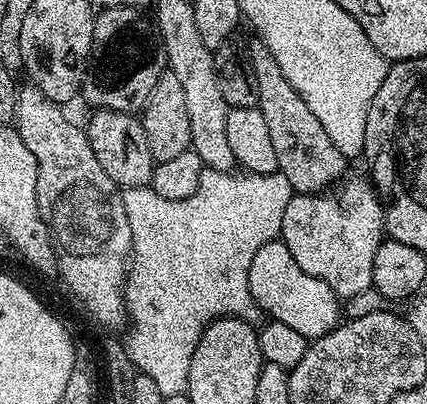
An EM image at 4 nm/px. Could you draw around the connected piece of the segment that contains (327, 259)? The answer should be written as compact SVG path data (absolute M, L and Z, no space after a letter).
M367 177L350 178L331 192L293 193L286 212L282 212L279 236L279 241L290 248L294 264L302 272L322 280L341 300L356 300L359 294L372 290L374 252L378 252L386 237L384 203L376 187Z

